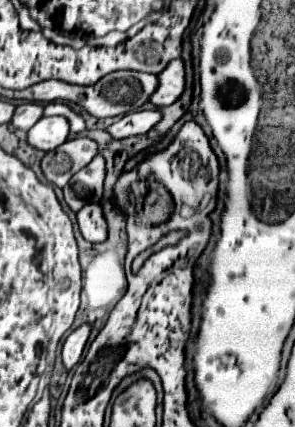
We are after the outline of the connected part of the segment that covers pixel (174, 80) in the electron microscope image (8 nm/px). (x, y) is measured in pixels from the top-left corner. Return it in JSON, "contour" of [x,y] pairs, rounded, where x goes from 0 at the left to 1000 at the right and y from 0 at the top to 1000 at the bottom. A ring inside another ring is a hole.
{"contour":[[[590,138],[576,143],[576,152],[563,157],[563,166],[549,166],[536,176],[542,199],[529,208],[529,218],[515,222],[515,241],[529,251],[563,251],[590,237],[603,237],[624,218],[624,194],[631,194],[631,176],[624,176],[624,143],[617,138]]]}

